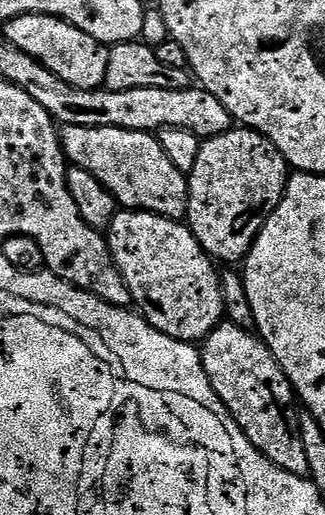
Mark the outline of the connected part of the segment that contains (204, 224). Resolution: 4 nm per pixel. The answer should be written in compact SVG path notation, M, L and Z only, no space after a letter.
M234 128L202 141L199 160L195 160L195 168L187 177L189 231L210 258L225 262L221 264L237 264L248 255L253 241L281 203L291 167L279 148L259 131Z

